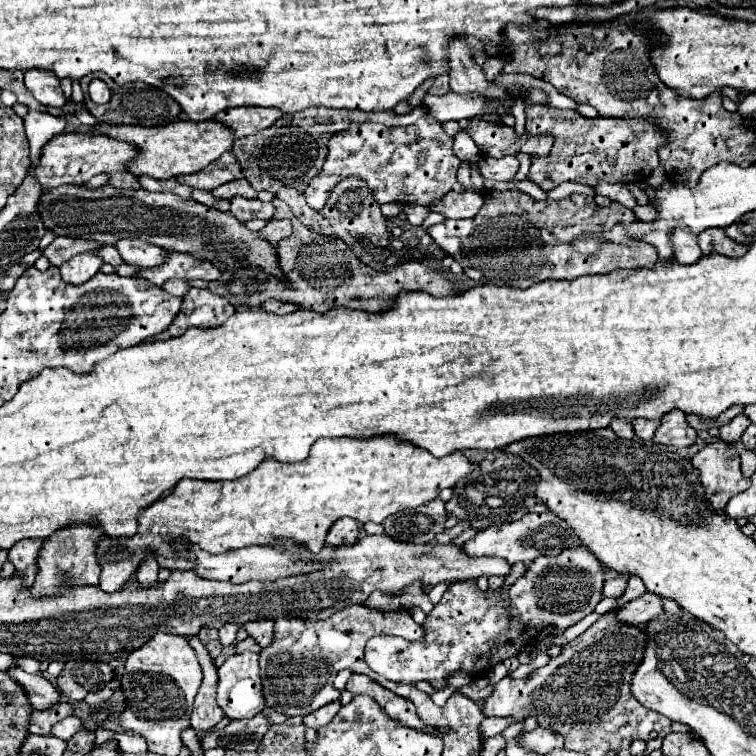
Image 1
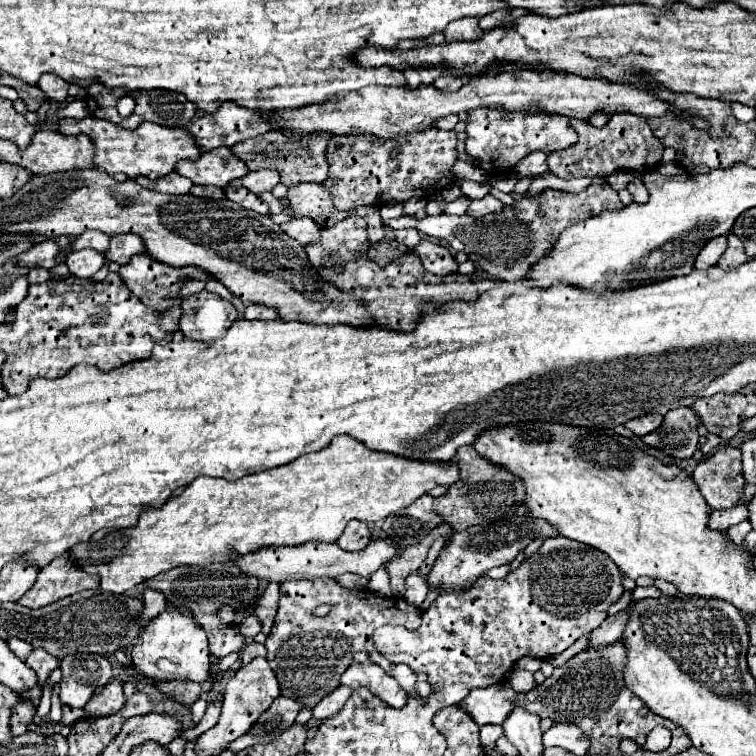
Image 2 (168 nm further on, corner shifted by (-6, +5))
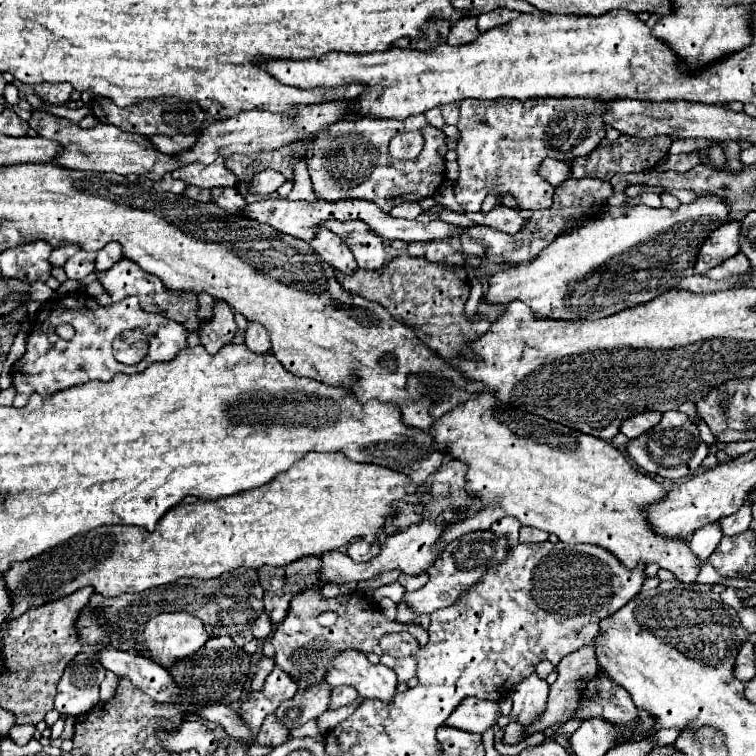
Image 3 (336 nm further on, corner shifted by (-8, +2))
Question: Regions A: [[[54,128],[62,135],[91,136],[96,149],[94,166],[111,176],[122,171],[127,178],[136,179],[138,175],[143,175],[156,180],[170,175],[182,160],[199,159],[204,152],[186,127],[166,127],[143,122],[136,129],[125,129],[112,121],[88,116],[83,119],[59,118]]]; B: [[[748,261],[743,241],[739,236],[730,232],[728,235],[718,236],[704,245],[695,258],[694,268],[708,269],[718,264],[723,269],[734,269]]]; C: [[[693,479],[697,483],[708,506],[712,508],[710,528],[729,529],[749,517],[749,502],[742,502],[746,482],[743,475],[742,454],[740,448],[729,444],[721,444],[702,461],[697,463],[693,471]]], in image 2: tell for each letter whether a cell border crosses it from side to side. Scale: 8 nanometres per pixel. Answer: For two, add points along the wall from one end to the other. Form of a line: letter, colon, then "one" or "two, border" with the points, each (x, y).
A: one
B: two, border (727, 235), (726, 246), (718, 258), (718, 263)
C: two, border (740, 501), (729, 508), (712, 510)

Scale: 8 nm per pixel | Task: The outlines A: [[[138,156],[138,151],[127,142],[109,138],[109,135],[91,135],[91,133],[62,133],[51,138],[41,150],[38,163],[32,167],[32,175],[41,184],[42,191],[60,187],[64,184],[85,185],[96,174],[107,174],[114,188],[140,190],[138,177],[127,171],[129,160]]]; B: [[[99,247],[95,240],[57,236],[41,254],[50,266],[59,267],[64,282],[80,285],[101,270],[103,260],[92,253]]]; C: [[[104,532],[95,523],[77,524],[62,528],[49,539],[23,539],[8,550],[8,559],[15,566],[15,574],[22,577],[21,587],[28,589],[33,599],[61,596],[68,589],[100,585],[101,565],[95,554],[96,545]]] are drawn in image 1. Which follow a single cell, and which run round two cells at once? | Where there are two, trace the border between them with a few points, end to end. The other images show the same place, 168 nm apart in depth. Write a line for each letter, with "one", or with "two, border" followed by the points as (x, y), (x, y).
A: one
B: two, border (91, 252), (83, 251), (76, 253), (59, 267)
C: two, border (43, 539), (35, 559), (36, 573), (29, 589)

